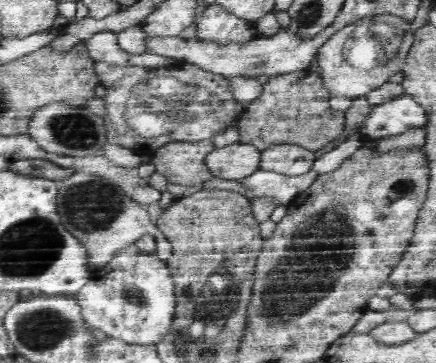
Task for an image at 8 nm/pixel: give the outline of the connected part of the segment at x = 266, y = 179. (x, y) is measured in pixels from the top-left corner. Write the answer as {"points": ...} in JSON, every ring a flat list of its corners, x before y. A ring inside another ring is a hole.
{"points":[[311,168,307,172,295,176,285,176,276,172,267,172,257,169,251,176,247,177,247,182,243,184,247,187,245,196,249,199,261,193,275,195,279,203,293,205,295,197,301,192,307,191,310,184,318,177,318,174]]}

